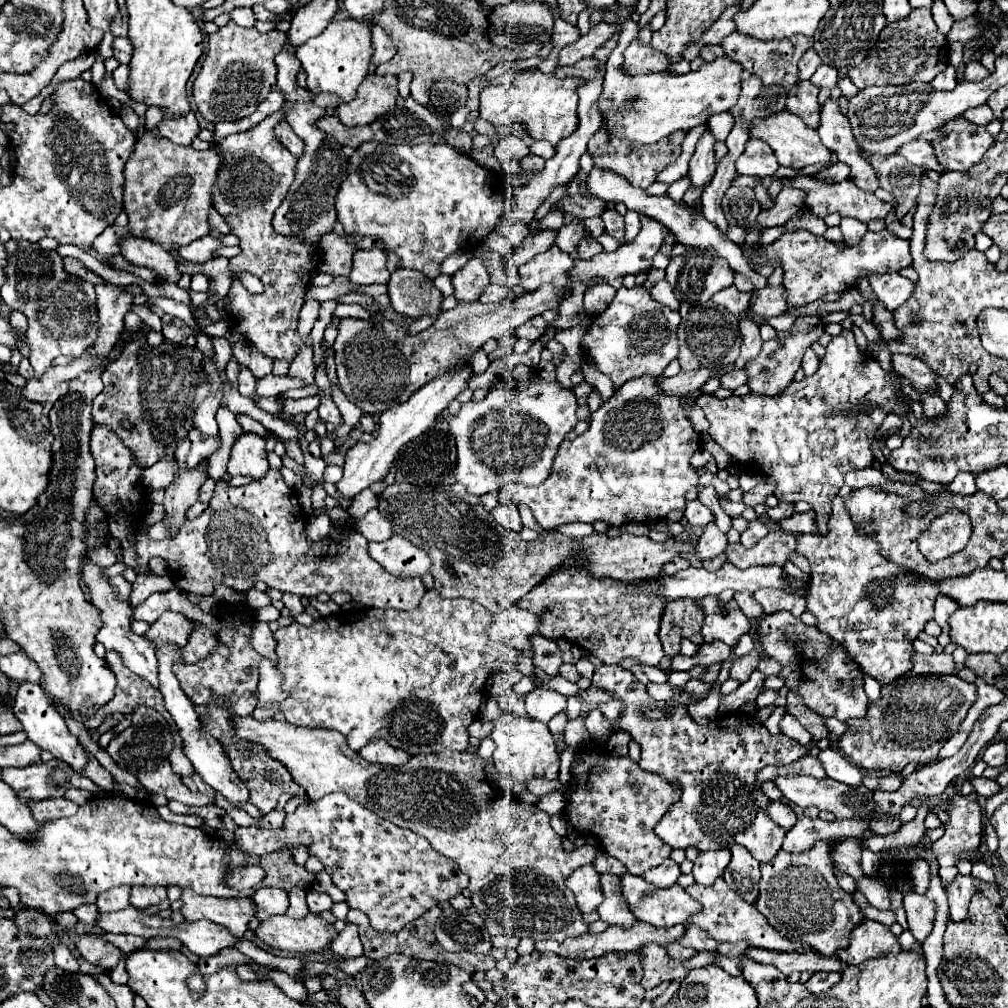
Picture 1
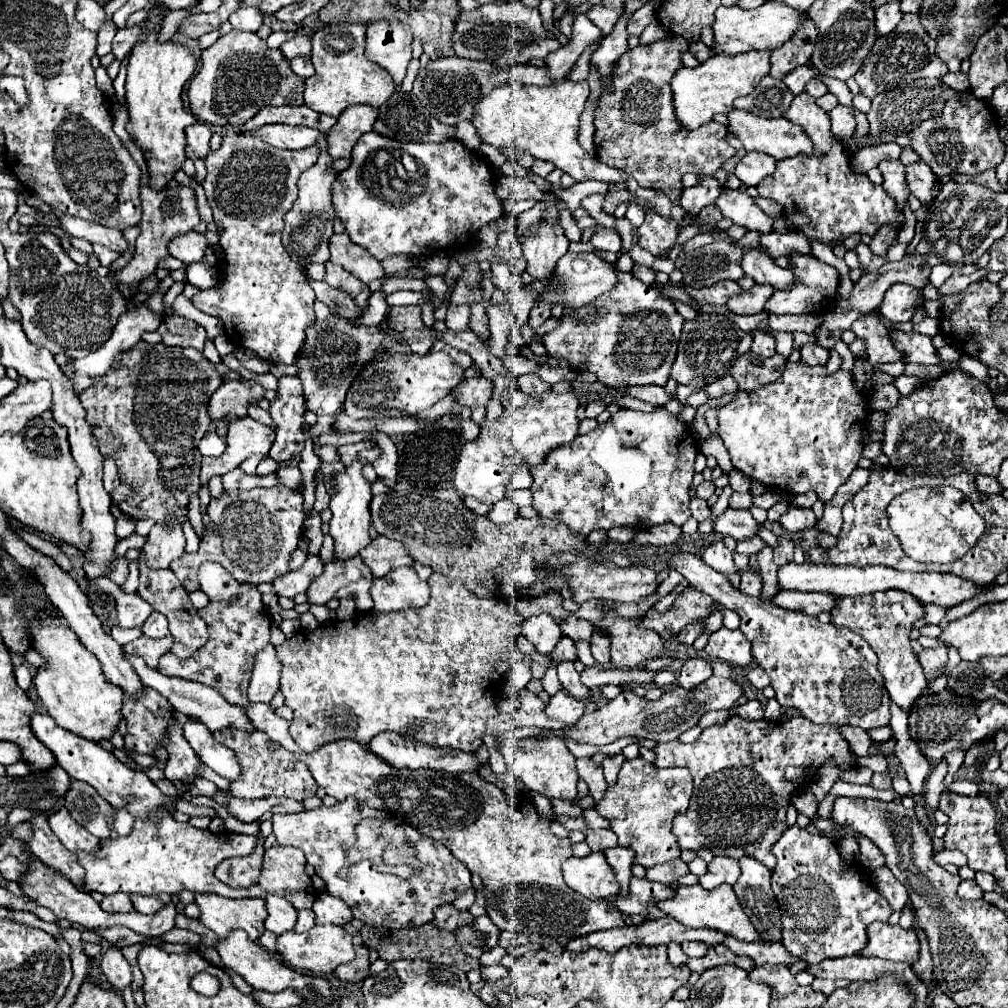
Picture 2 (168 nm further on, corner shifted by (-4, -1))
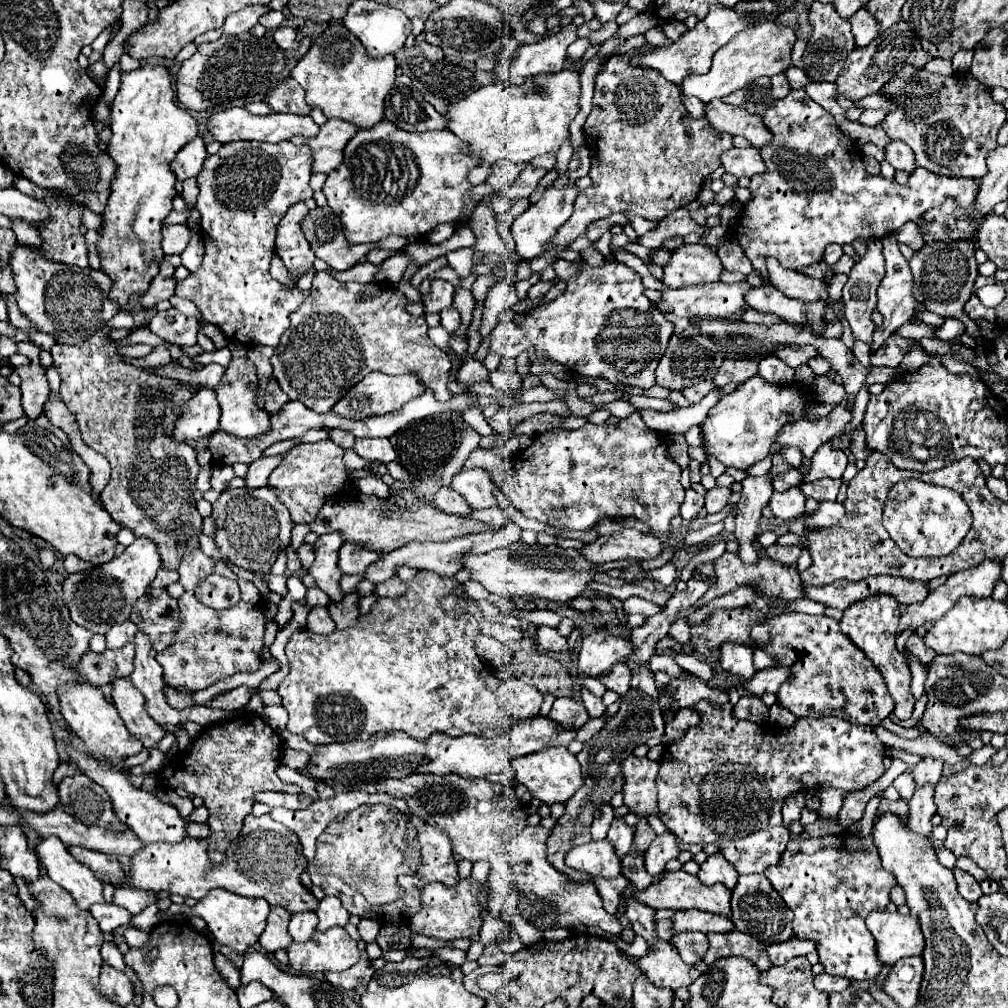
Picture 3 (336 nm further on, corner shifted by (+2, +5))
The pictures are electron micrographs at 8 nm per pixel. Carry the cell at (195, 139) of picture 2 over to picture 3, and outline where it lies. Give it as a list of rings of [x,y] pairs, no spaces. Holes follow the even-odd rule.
[[[202,135],[194,137],[188,145],[184,145],[180,149],[180,153],[176,155],[176,159],[172,161],[172,171],[176,173],[178,179],[188,179],[188,177],[196,177],[202,169],[202,161],[206,159],[206,145]]]

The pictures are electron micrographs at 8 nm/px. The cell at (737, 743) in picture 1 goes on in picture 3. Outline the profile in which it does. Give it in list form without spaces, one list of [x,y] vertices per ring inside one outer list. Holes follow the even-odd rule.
[[[700,703],[698,711],[702,713],[702,723],[698,727],[692,727],[686,731],[686,735],[678,741],[674,741],[672,745],[666,747],[662,761],[660,761],[660,783],[658,783],[658,807],[660,807],[660,819],[664,821],[664,825],[668,827],[668,831],[674,831],[674,835],[684,841],[684,843],[716,843],[720,845],[720,849],[725,849],[726,859],[734,865],[739,874],[763,873],[768,867],[777,865],[780,861],[782,851],[789,840],[790,831],[782,825],[782,803],[788,795],[802,791],[806,785],[802,781],[804,775],[808,775],[808,789],[814,789],[818,785],[830,785],[830,787],[838,787],[844,791],[856,791],[856,789],[864,789],[870,783],[874,783],[876,779],[880,779],[884,775],[884,745],[880,743],[880,739],[872,733],[872,729],[868,725],[854,725],[848,723],[844,719],[838,717],[822,717],[822,719],[796,719],[792,727],[778,727],[778,725],[770,725],[770,723],[752,723],[752,721],[744,721],[738,719],[734,715],[734,707],[730,703],[720,705],[720,707],[712,707],[708,703]]]

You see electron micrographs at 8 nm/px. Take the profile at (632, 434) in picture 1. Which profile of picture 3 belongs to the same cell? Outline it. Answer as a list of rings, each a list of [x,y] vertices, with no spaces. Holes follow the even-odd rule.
[[[640,413],[620,419],[618,425],[592,425],[580,429],[550,429],[540,433],[534,443],[518,453],[510,473],[502,483],[502,491],[512,499],[516,509],[530,519],[538,519],[562,531],[586,531],[602,519],[636,517],[646,523],[652,533],[668,533],[672,517],[680,515],[684,487],[680,485],[680,465],[668,455],[670,441],[664,433],[650,429]]]

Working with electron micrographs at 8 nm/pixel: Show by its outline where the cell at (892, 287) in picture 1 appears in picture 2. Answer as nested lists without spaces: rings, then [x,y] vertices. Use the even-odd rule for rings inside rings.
[[[894,283],[884,295],[878,311],[892,323],[906,323],[912,321],[916,309],[920,305],[920,291],[906,283]]]

